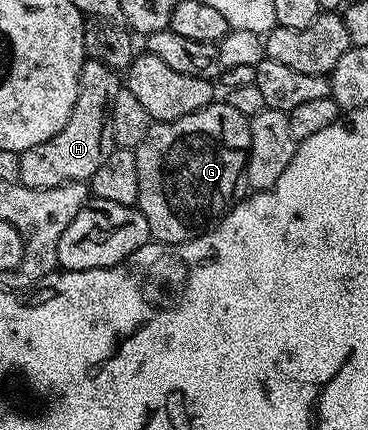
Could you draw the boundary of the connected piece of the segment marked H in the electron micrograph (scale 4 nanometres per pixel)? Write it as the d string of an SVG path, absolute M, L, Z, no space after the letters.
M86 59L81 68L81 82L71 111L71 119L47 143L39 143L19 155L19 182L28 189L50 189L65 185L69 181L88 182L99 171L107 152L107 126L109 109L115 95L123 87L118 70L107 63Z

